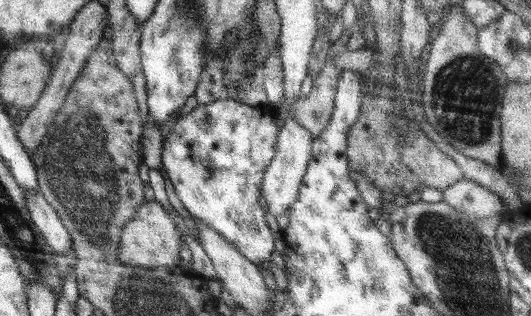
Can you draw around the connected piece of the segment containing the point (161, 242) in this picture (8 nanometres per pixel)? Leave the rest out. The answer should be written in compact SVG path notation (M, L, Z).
M156 200L144 203L136 210L131 221L120 232L119 261L133 267L158 267L160 269L181 265L180 248L187 245L185 235L163 206Z

